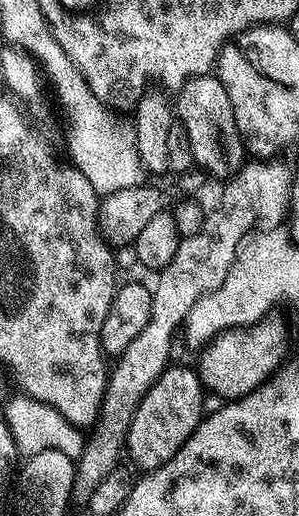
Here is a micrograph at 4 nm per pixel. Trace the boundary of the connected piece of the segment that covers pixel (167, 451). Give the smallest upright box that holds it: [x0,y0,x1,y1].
[124,363,204,471]

